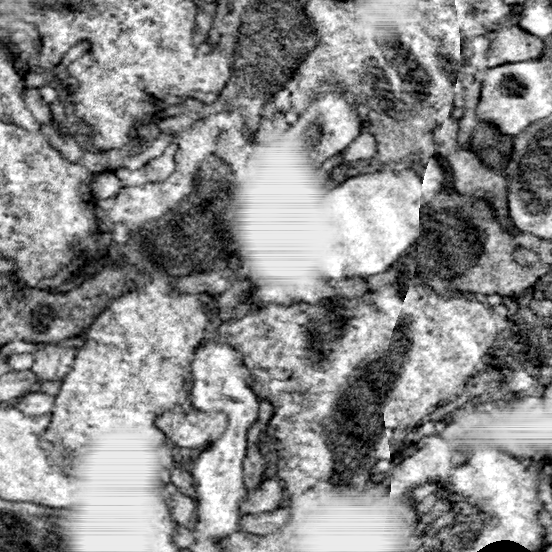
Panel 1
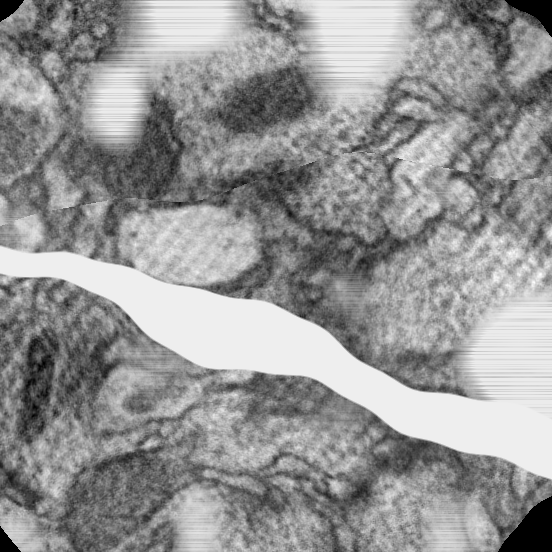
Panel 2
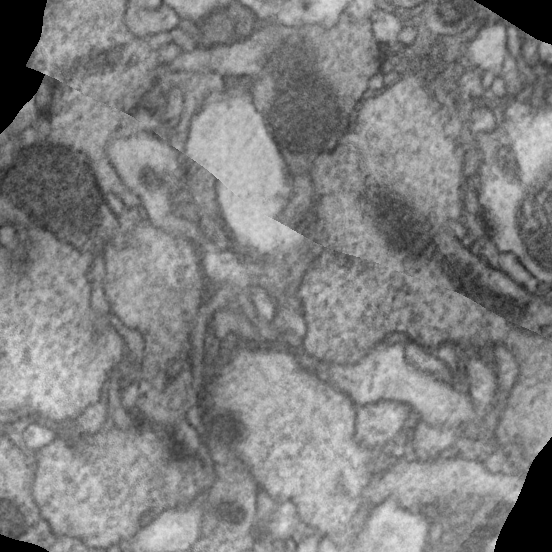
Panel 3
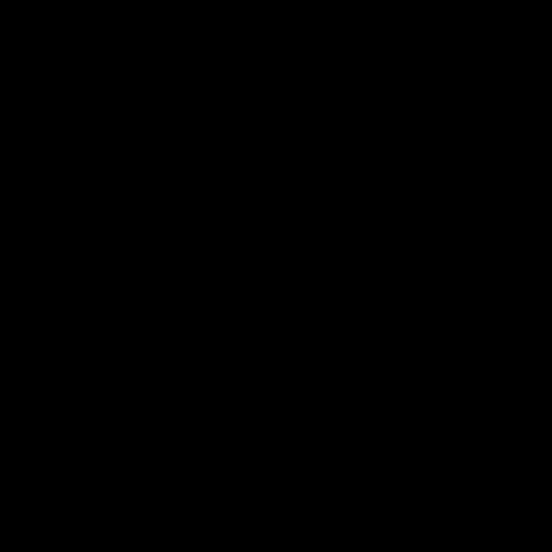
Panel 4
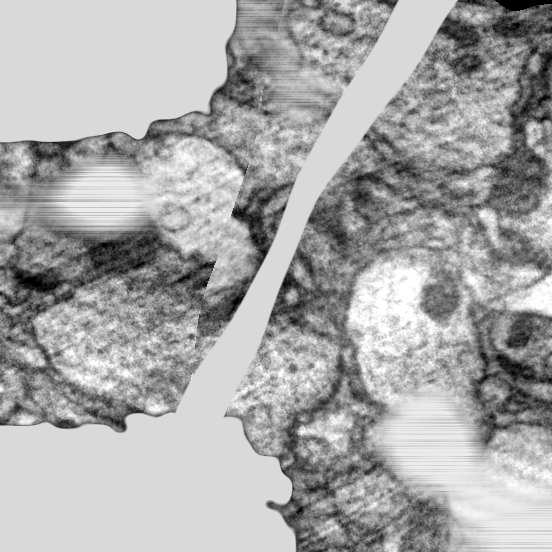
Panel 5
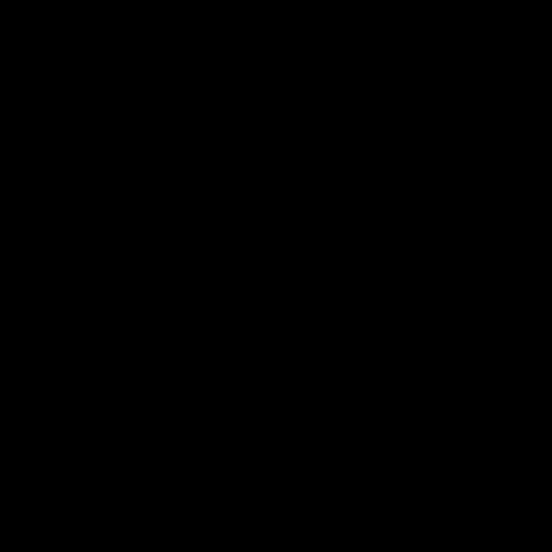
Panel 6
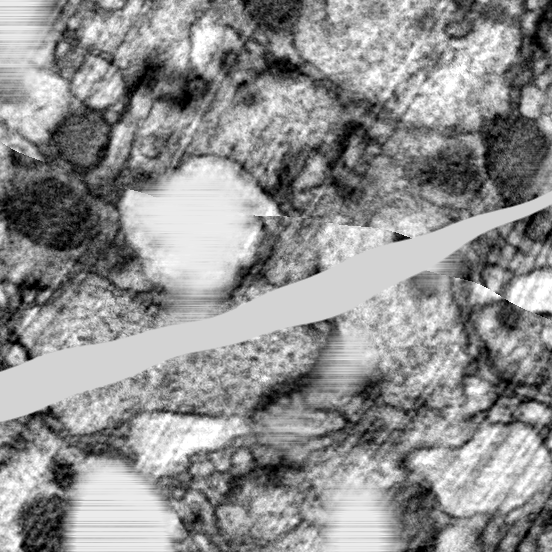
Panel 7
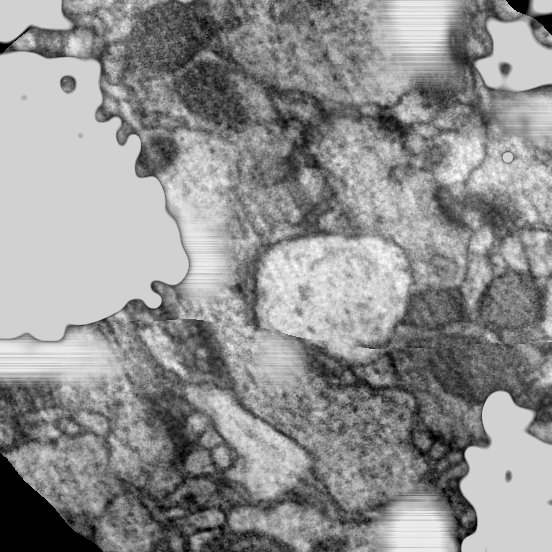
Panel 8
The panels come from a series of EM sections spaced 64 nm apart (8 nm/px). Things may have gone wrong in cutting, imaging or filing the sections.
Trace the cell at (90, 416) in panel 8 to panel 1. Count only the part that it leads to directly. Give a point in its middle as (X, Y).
(269, 499)

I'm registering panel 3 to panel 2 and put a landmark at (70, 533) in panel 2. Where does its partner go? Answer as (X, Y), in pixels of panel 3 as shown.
(22, 160)

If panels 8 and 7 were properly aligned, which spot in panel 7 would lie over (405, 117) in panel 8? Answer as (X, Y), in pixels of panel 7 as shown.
(277, 49)

